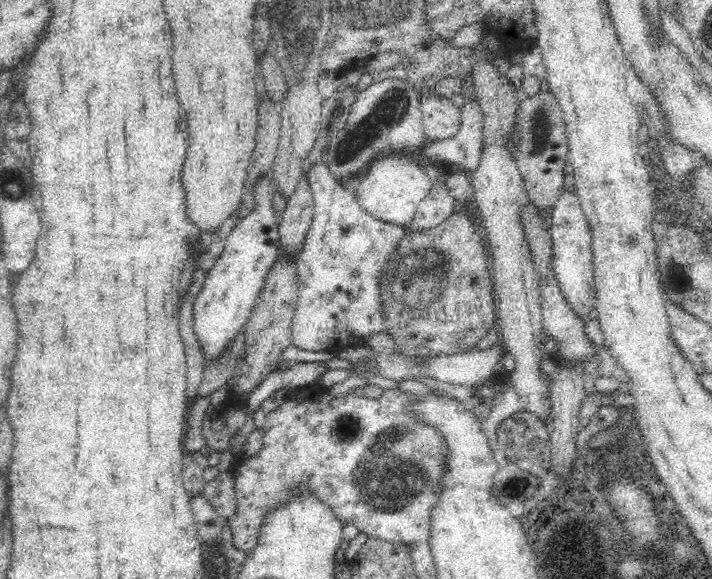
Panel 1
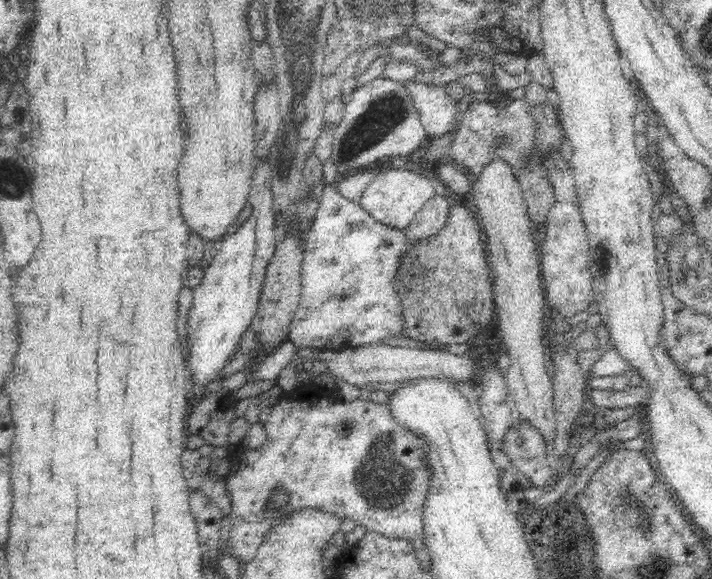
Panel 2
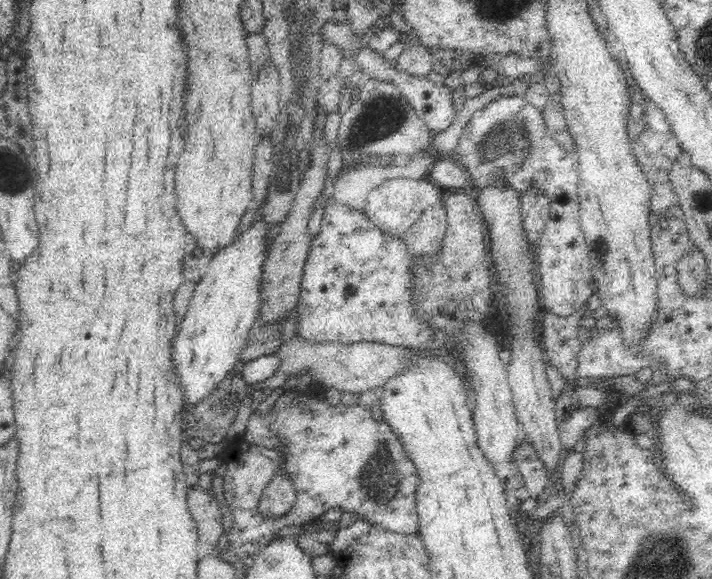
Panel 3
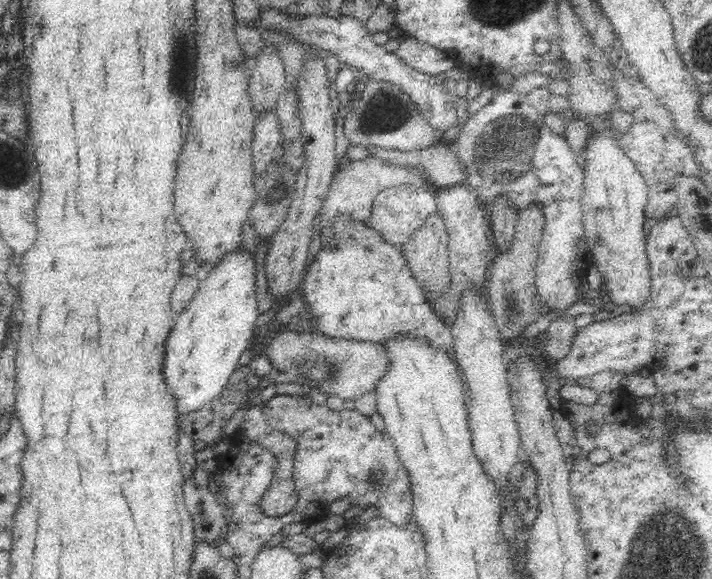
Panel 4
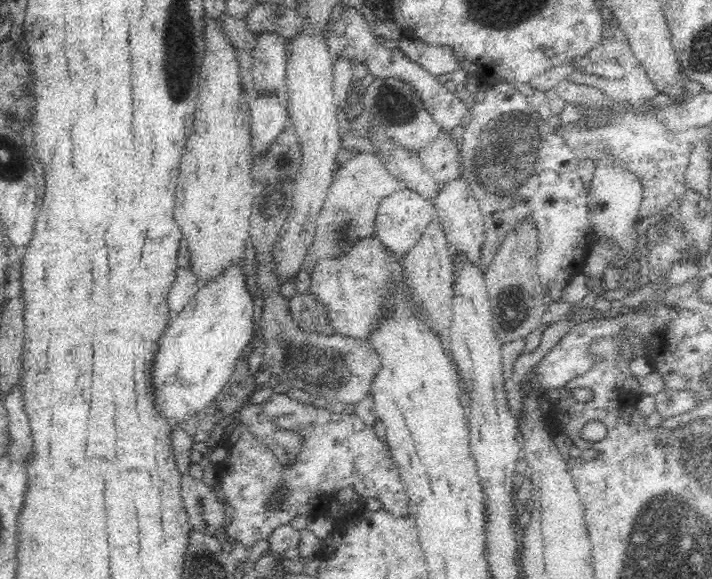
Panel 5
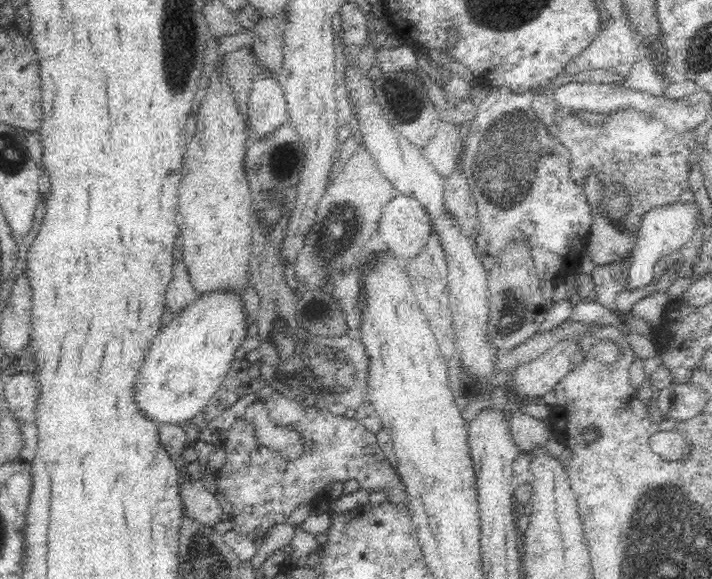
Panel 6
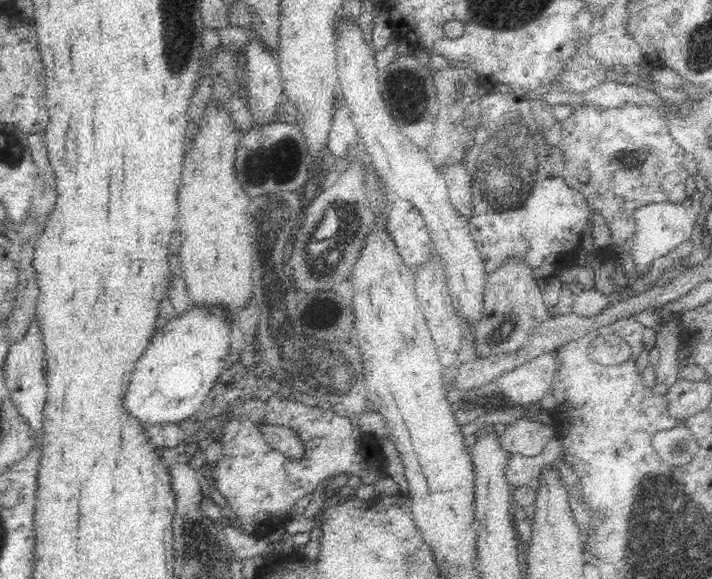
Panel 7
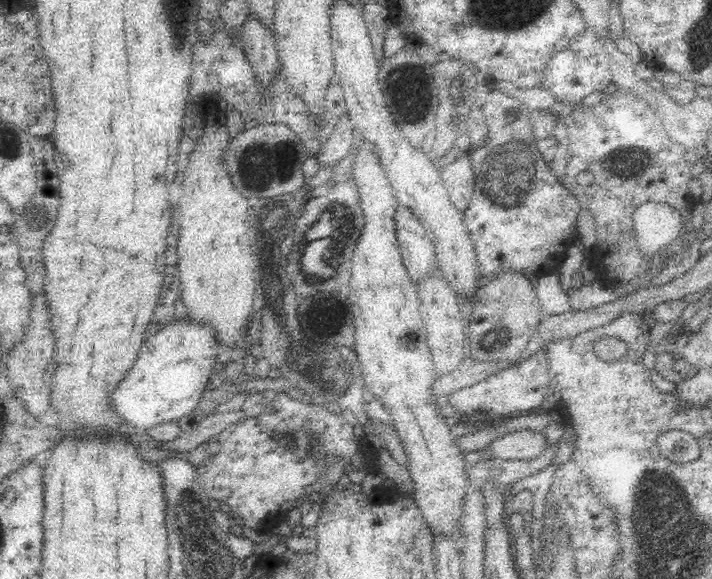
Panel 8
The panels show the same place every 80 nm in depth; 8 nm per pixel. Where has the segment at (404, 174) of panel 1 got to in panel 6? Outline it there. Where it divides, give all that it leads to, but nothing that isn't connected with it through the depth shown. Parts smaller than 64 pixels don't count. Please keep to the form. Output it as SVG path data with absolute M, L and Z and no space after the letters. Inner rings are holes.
M400 195L390 200L382 210L379 228L384 246L401 261L412 260L422 252L433 228L429 214L416 199Z

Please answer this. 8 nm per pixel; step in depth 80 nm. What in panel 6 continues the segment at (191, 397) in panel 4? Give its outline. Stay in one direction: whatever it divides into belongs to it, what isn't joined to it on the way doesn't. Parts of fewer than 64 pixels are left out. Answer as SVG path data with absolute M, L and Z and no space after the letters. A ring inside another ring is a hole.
M230 288L197 296L157 332L133 386L133 401L146 419L178 425L204 410L231 369L234 353L247 333L240 293Z

